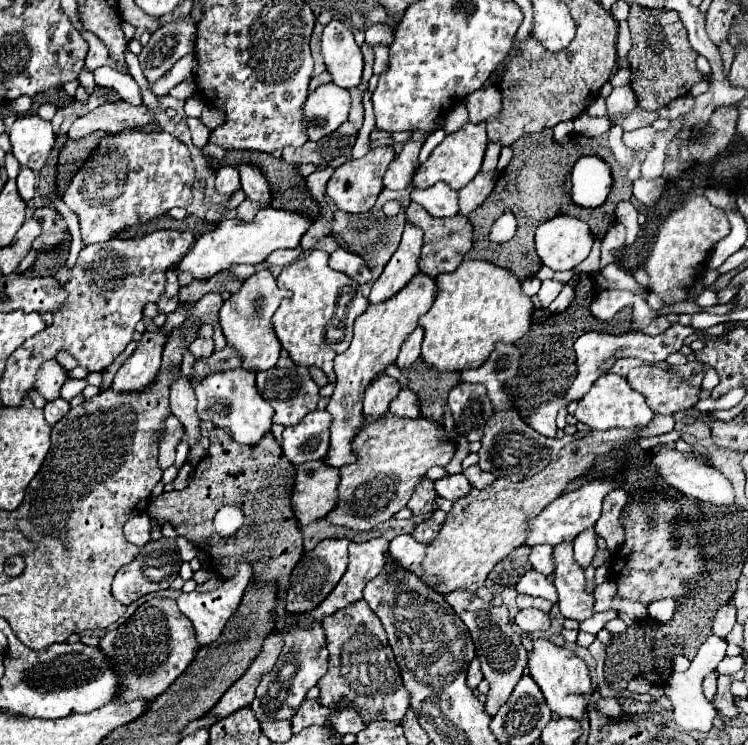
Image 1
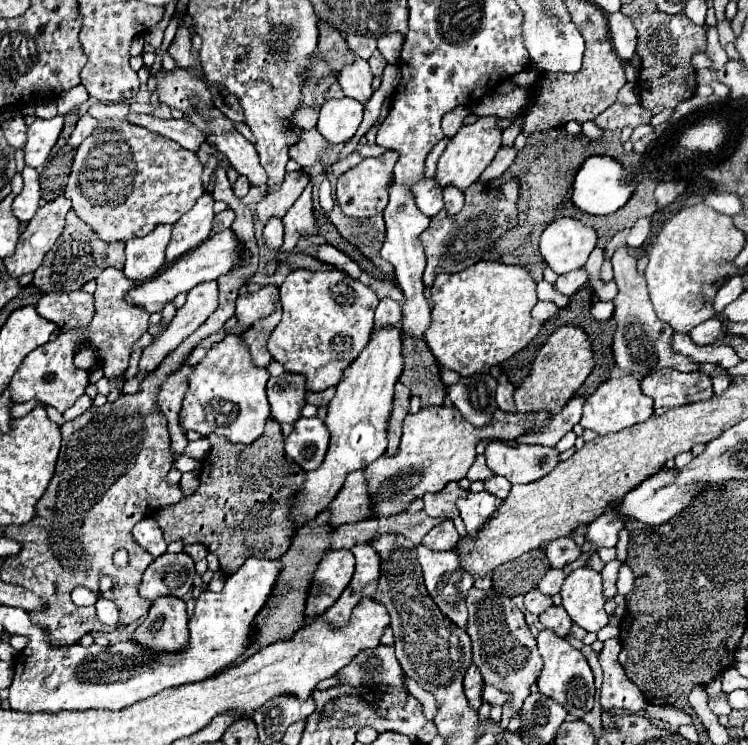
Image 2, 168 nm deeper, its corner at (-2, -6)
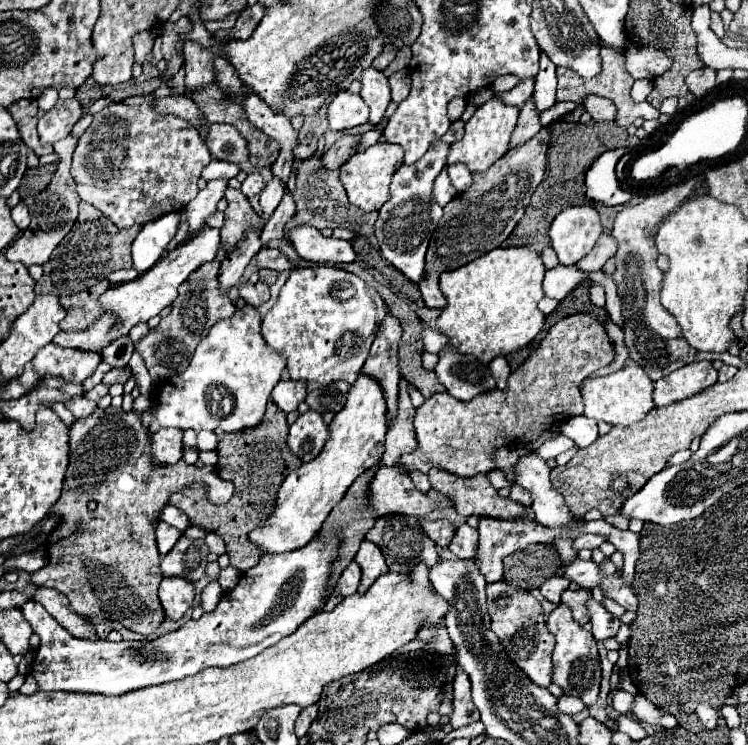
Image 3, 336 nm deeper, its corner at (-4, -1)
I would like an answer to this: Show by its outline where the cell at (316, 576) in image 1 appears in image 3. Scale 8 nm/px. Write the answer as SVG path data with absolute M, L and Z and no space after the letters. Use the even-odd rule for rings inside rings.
M350 561L350 565L342 571L336 587L332 589L332 593L330 593L330 597L324 605L324 611L332 611L344 597L354 595L358 583L360 583L360 567L358 567L356 561Z

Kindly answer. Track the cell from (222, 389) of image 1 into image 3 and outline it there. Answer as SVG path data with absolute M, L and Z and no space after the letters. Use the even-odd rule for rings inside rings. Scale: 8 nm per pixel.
M246 305L242 309L238 309L230 319L218 321L208 337L204 337L198 347L196 353L188 365L186 371L172 375L168 381L162 383L162 387L154 389L154 401L152 401L152 409L154 409L154 419L150 423L150 433L156 433L158 429L166 429L166 427L176 427L176 429L194 429L194 431L214 431L214 429L222 429L226 433L236 433L240 429L252 429L254 425L262 423L264 411L266 411L266 403L270 399L270 393L274 389L274 385L280 381L282 369L286 365L286 361L266 345L266 341L260 335L260 315L254 307Z

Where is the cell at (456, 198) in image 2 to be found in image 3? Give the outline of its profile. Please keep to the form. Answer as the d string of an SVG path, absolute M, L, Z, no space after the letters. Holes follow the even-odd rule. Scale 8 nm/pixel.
M458 163L458 165L448 165L448 175L450 175L450 181L452 181L452 185L456 187L458 193L470 189L470 185L472 185L472 175L470 175L470 171L466 169L466 165L462 165L462 163Z

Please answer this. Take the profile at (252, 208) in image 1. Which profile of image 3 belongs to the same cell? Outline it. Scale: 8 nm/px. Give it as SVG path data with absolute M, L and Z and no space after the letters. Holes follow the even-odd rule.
M342 137L340 141L336 141L320 159L324 169L338 169L342 163L350 159L356 145L358 145L358 137Z

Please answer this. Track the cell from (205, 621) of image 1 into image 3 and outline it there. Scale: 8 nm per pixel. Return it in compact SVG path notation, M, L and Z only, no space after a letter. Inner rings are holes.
M330 535L326 539L312 539L302 549L290 551L290 553L272 553L262 555L260 563L242 573L238 585L224 593L218 607L210 613L204 613L200 619L190 619L184 623L178 631L166 633L154 641L90 641L90 639L78 639L70 635L54 617L46 613L46 609L40 603L26 601L20 611L30 623L32 631L40 637L40 647L34 651L34 663L30 675L34 675L38 683L38 691L70 691L70 693L102 693L110 697L120 697L122 693L130 693L136 689L184 679L188 675L196 675L206 667L230 667L234 663L246 661L266 647L278 643L280 639L288 637L302 625L310 615L316 613L316 609L322 603L322 595L328 583L330 575L330 563L336 559L336 547L338 537Z

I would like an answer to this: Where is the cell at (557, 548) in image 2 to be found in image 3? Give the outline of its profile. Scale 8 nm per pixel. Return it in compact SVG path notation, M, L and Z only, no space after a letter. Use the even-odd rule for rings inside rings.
M582 535L572 545L574 545L574 551L580 551L580 549L596 549L604 541L606 541L606 537L600 537L600 535Z

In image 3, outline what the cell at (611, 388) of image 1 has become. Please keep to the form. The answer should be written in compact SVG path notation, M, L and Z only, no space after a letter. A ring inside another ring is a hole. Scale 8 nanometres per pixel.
M626 365L620 371L598 377L598 379L586 379L586 385L582 387L584 397L584 415L594 421L604 421L614 427L628 427L640 419L646 417L654 409L652 401L652 379L638 367L638 365Z

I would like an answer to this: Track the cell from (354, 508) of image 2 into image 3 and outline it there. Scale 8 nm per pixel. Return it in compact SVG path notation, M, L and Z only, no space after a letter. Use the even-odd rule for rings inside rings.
M380 465L368 487L368 507L378 515L426 515L438 507L434 499L420 493L406 473Z

